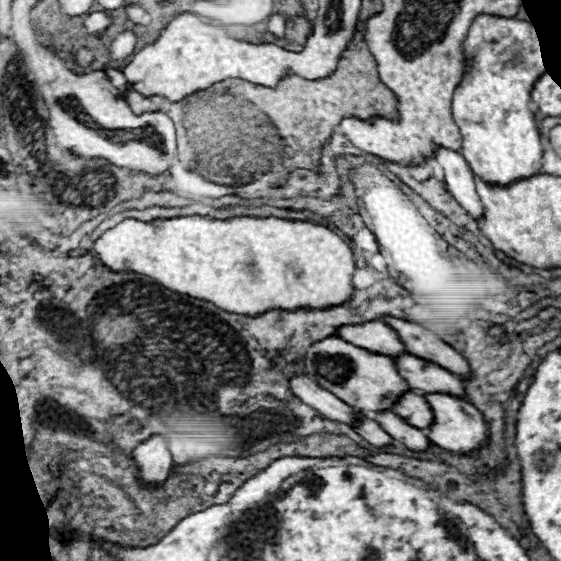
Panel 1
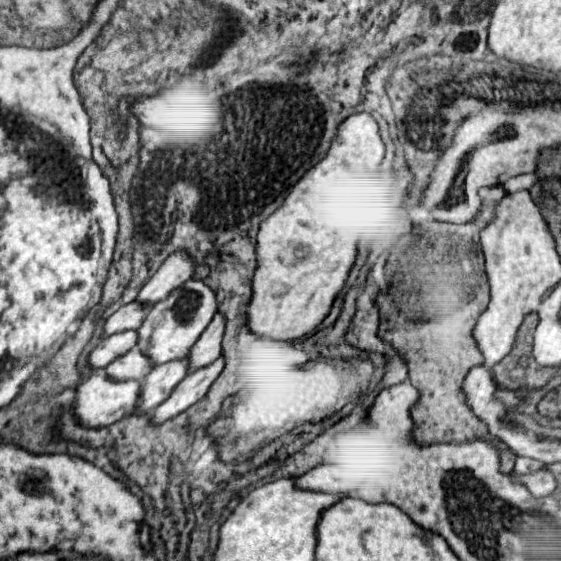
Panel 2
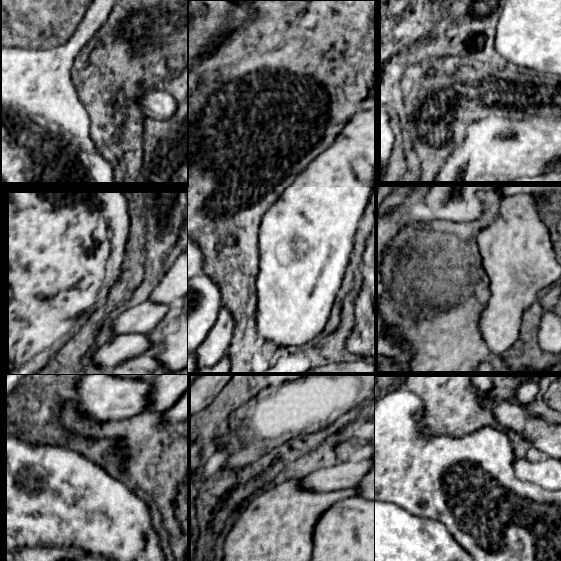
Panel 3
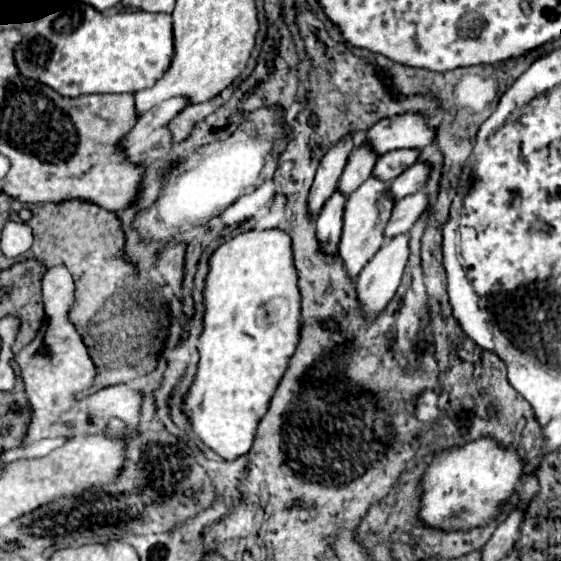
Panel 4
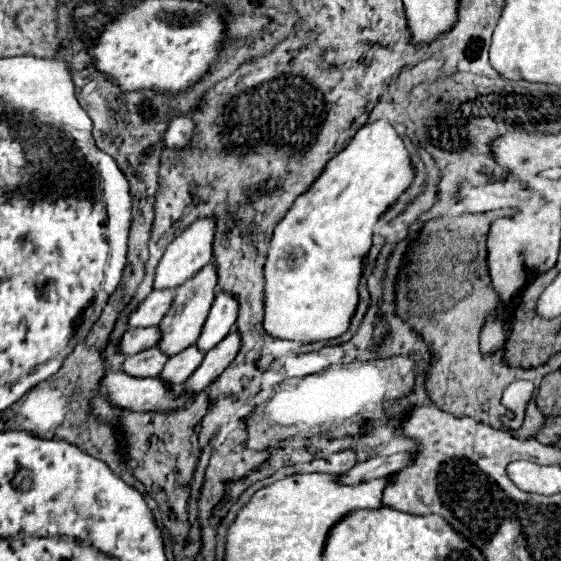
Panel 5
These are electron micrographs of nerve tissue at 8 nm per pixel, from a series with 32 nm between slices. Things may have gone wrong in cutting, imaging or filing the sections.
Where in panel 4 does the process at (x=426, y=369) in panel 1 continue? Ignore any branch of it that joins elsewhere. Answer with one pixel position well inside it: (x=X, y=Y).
(x=361, y=160)

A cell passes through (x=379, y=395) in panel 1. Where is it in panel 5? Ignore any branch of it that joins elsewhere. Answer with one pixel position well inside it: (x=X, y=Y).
(x=182, y=328)

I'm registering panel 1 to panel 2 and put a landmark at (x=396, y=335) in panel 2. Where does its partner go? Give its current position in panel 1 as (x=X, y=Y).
(x=303, y=148)

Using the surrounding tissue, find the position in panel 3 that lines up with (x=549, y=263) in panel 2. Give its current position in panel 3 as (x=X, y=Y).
(x=546, y=262)

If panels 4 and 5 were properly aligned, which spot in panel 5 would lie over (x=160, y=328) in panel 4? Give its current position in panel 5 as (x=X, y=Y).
(x=404, y=266)

